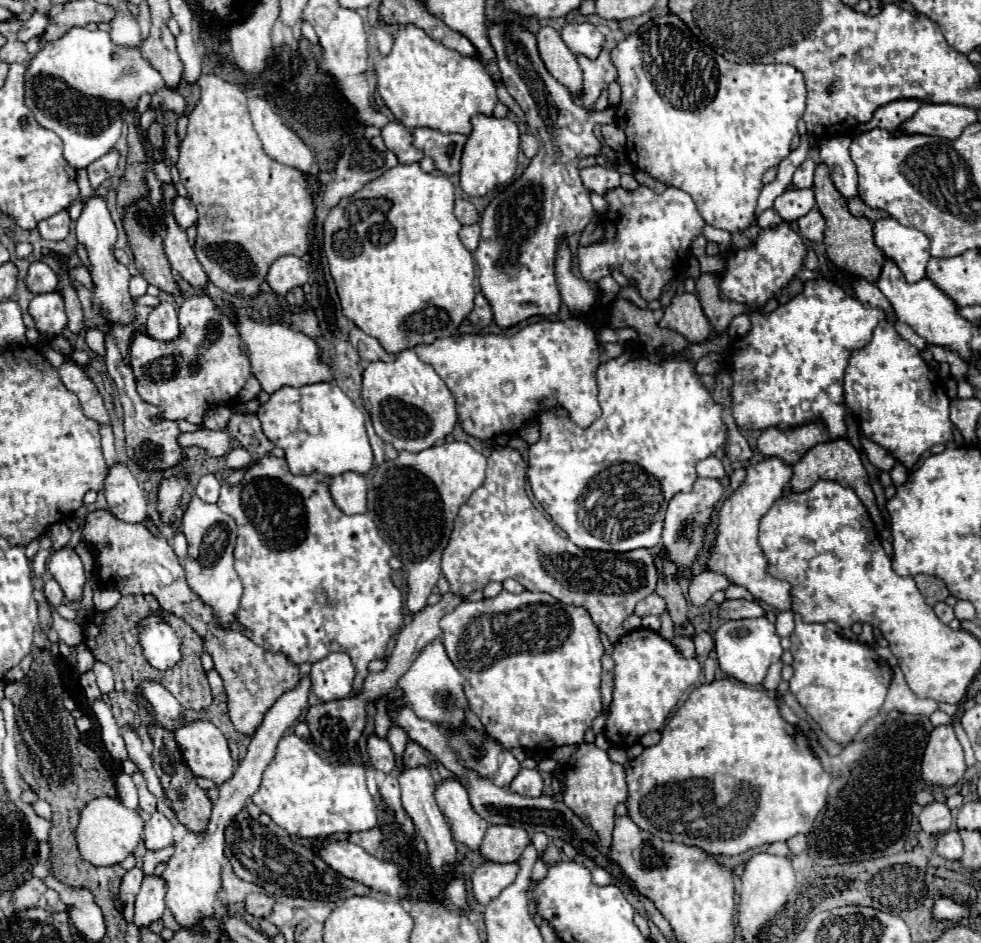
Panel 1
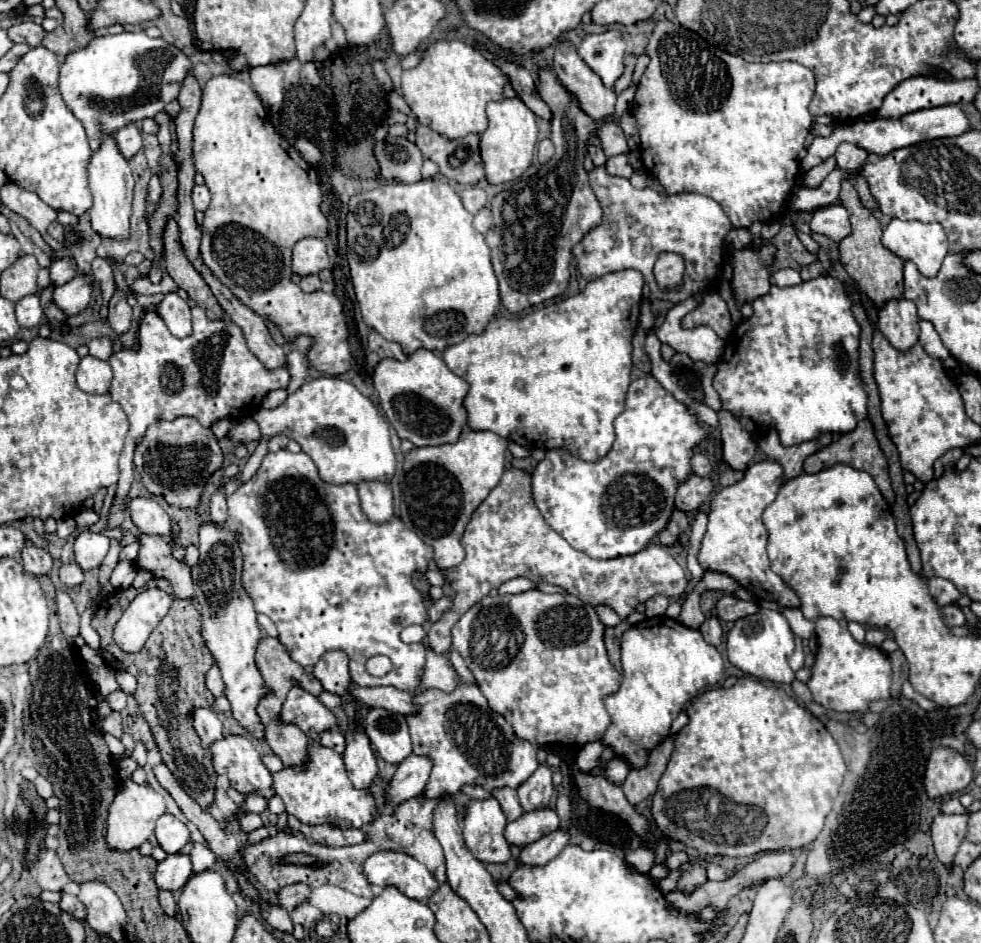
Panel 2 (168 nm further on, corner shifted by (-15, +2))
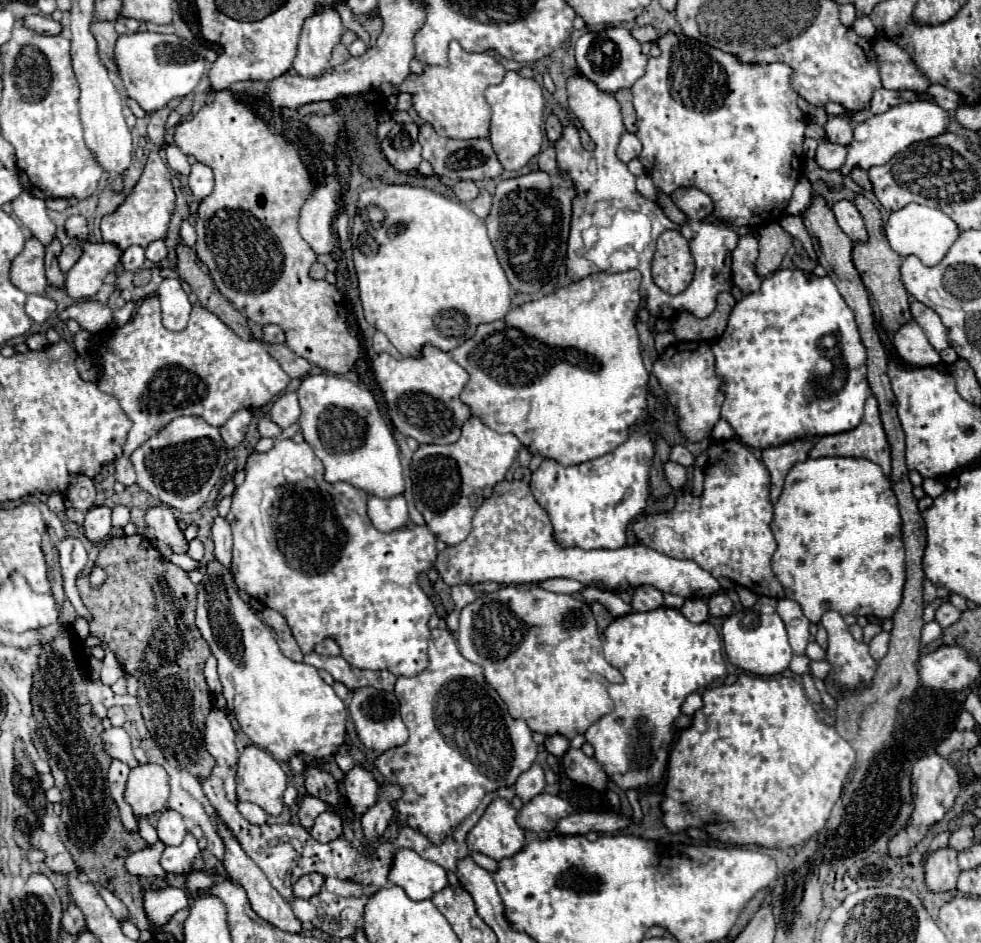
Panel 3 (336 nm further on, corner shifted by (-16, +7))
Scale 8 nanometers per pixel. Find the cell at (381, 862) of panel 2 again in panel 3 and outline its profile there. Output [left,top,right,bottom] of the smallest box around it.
[388,849,448,901]

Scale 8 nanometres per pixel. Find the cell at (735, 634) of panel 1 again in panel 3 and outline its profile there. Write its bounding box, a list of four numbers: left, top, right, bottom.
[722,597,792,675]

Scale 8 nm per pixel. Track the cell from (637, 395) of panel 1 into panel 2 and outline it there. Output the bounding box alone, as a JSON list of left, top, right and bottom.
[533,376,707,560]

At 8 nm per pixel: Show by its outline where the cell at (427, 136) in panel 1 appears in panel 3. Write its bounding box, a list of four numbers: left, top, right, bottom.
[420,123,504,181]

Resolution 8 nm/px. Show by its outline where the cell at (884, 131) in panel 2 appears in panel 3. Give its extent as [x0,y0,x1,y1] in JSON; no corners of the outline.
[840,101,950,177]

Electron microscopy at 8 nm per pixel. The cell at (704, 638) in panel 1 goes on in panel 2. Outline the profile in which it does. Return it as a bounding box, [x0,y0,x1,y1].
[699,616,721,646]

